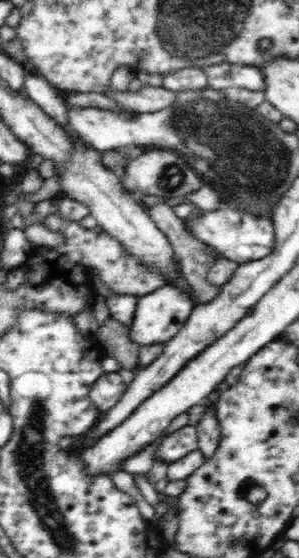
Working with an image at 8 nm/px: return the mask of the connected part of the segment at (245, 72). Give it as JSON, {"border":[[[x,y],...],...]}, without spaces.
{"border":[[[222,62],[203,68],[208,80],[208,86],[221,91],[223,88],[237,86],[247,90],[263,91],[264,80],[259,67],[229,64]]]}

